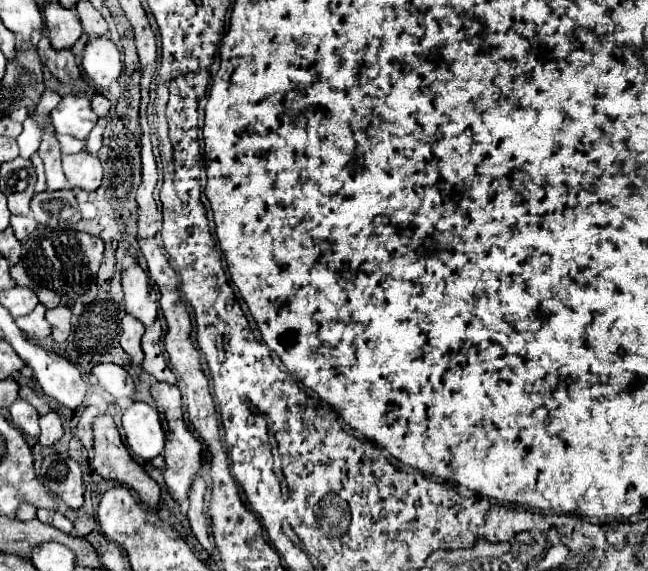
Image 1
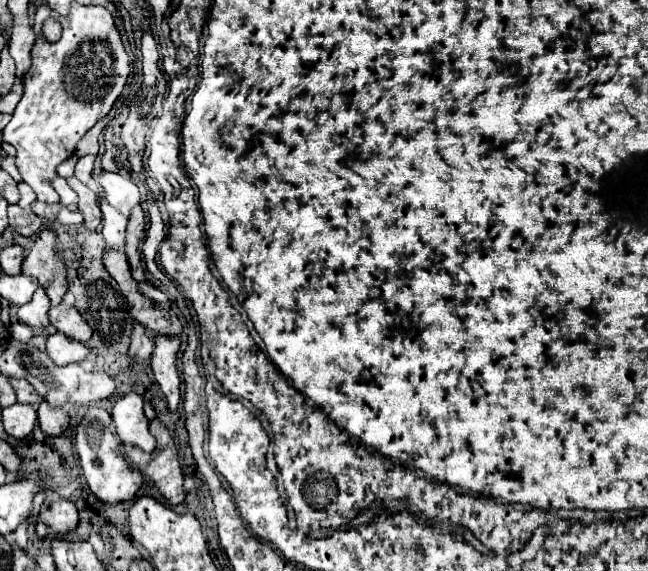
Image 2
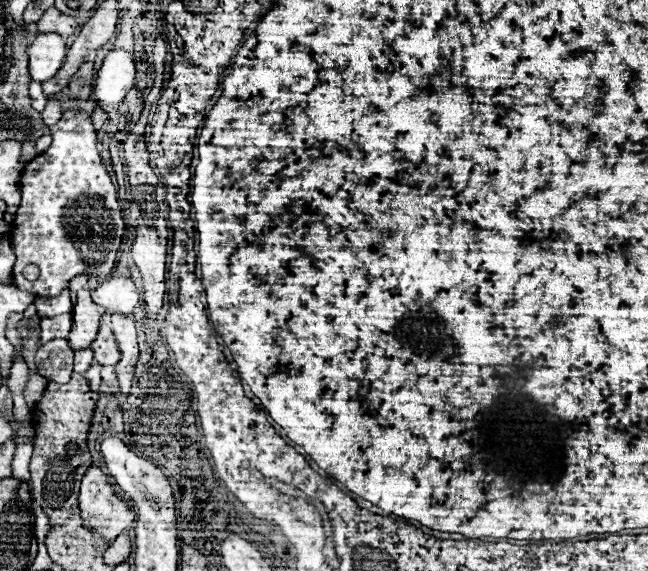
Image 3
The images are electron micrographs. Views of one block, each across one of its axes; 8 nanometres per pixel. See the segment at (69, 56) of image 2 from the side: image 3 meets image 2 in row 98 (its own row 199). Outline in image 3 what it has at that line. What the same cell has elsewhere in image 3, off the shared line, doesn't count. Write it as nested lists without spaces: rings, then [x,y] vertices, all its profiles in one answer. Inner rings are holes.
[[[64,110],[62,112],[62,118],[50,126],[52,130],[52,144],[46,152],[38,154],[34,160],[30,160],[26,166],[24,166],[24,172],[22,172],[22,178],[20,178],[20,194],[22,194],[22,200],[20,200],[20,206],[18,206],[18,212],[16,212],[16,218],[14,218],[14,224],[12,224],[12,242],[14,242],[14,250],[16,250],[16,264],[14,264],[14,282],[20,290],[32,290],[32,294],[36,296],[46,296],[46,298],[52,298],[52,296],[58,296],[64,288],[64,282],[70,282],[76,274],[90,274],[92,278],[106,278],[112,268],[114,268],[114,260],[116,260],[116,252],[118,252],[118,246],[120,246],[120,240],[122,240],[122,232],[124,232],[124,222],[122,222],[122,214],[120,214],[120,204],[116,200],[116,188],[108,176],[108,172],[104,170],[102,162],[100,162],[100,156],[98,156],[98,150],[96,150],[96,132],[92,128],[92,120],[90,120],[90,114],[88,112],[82,112],[82,110]],[[26,264],[36,264],[40,268],[40,278],[30,282],[22,276],[22,270]]]

